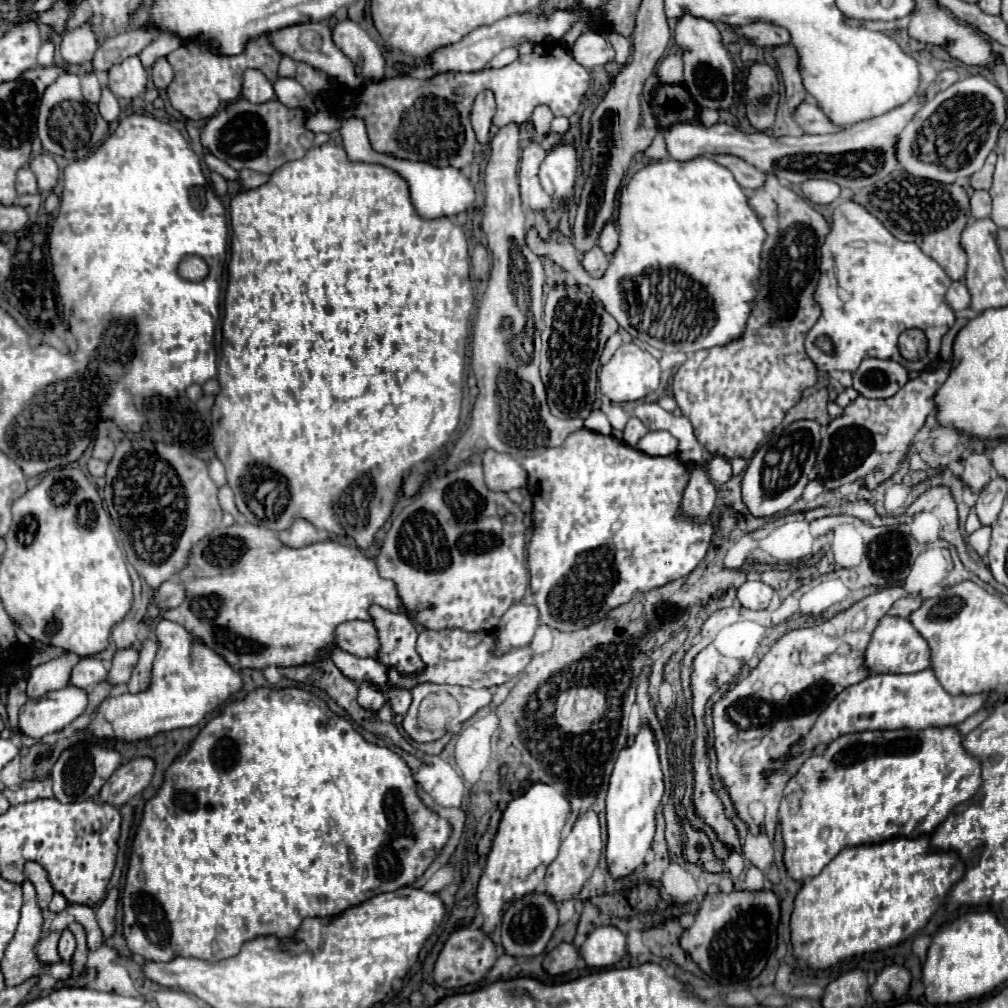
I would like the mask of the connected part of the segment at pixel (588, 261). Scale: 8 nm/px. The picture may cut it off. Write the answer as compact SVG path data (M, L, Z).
M594 246L592 250L584 252L580 264L584 266L584 270L592 276L592 278L600 278L604 274L604 270L608 268L608 256L600 250L600 246Z

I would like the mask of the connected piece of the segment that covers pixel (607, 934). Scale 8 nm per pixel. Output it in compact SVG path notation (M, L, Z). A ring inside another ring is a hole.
M600 926L580 946L580 954L592 968L606 968L620 962L626 952L626 934L616 926Z

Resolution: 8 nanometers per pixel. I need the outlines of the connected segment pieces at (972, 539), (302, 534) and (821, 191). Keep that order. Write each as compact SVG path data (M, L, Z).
M980 526L976 532L972 532L968 536L970 546L976 550L978 556L984 556L988 552L990 546L990 534L992 534L992 526Z
M296 520L288 530L280 532L278 538L290 548L304 548L318 542L318 530L308 520Z
M808 180L802 184L802 192L814 204L830 204L840 196L840 186L834 182L816 182Z

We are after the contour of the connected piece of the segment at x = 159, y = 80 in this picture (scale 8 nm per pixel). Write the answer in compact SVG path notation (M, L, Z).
M160 58L152 66L152 80L154 80L154 84L156 84L158 90L164 90L172 82L172 76L174 74L172 74L172 68L170 68L170 64L168 64L166 58Z

